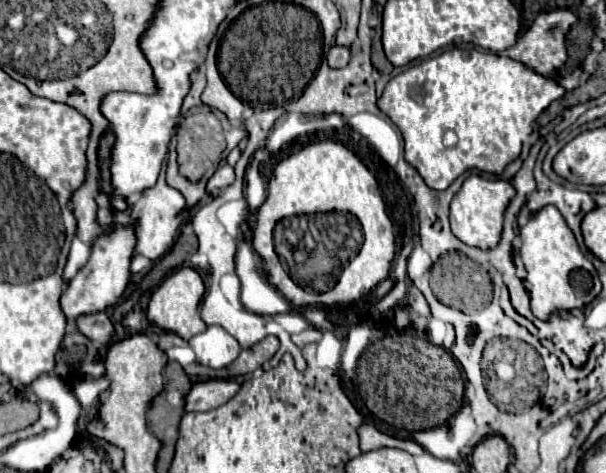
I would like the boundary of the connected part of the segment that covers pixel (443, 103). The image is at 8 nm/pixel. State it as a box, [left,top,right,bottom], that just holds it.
[378,47,564,190]

